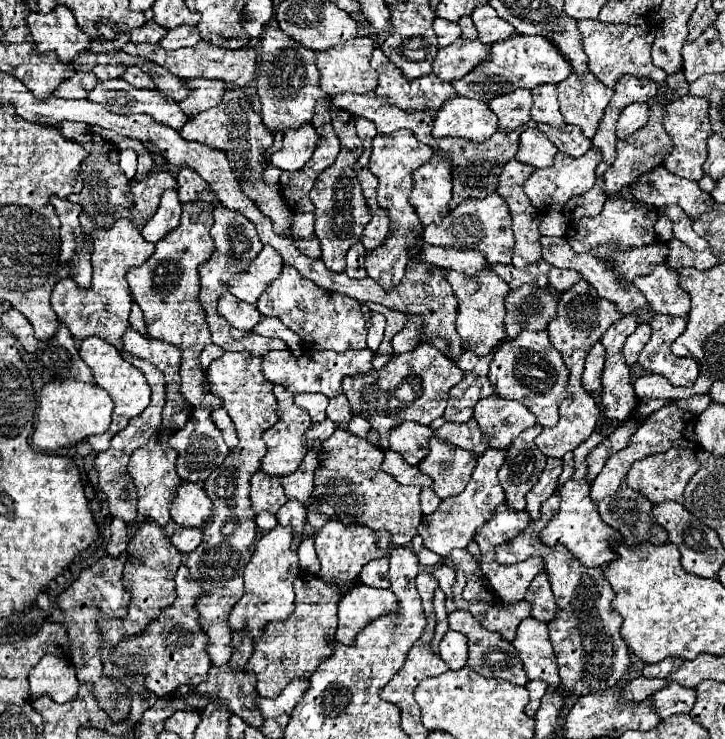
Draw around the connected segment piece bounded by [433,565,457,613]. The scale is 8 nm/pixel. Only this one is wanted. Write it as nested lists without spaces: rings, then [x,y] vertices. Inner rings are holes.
[[[441,565],[433,571],[433,577],[437,579],[441,591],[447,595],[447,611],[455,611],[455,599],[453,599],[453,583],[455,583],[455,569],[449,565]]]

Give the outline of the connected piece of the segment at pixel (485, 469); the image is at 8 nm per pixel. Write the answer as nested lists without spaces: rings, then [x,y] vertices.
[[[487,449],[477,459],[477,467],[475,467],[473,477],[471,477],[469,485],[465,487],[465,491],[455,495],[455,497],[443,499],[441,505],[437,507],[437,511],[427,515],[421,521],[417,531],[423,537],[423,545],[427,549],[431,549],[433,553],[437,553],[441,557],[447,557],[453,549],[463,549],[469,543],[469,539],[475,535],[475,531],[489,521],[495,507],[505,503],[505,491],[503,491],[503,487],[501,487],[501,483],[497,479],[497,473],[499,473],[499,469],[503,465],[503,459],[505,459],[505,451]]]

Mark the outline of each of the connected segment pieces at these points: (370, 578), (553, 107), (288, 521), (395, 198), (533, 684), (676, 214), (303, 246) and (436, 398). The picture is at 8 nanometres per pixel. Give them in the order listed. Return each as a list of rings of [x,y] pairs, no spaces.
[[[387,557],[377,559],[377,561],[369,561],[369,563],[363,567],[359,579],[361,579],[365,585],[387,589],[387,587],[389,587],[387,569],[389,569],[389,559],[387,559]]]
[[[553,83],[537,85],[533,91],[533,107],[531,107],[531,119],[537,123],[547,123],[551,127],[563,127],[565,121],[559,111],[557,101],[557,89]]]
[[[287,501],[287,503],[277,511],[277,521],[279,521],[279,525],[283,525],[283,527],[293,527],[293,531],[295,531],[293,547],[299,547],[299,543],[301,543],[305,517],[307,517],[307,509],[305,509],[305,505],[299,503],[299,501]]]
[[[399,129],[389,135],[377,135],[373,139],[373,153],[371,153],[369,169],[379,179],[377,201],[381,207],[385,207],[389,211],[391,237],[385,241],[385,245],[375,249],[371,255],[367,255],[365,269],[367,269],[369,277],[373,277],[386,291],[391,291],[405,277],[405,267],[407,267],[407,259],[409,259],[407,249],[411,245],[415,245],[415,241],[421,239],[421,235],[423,235],[423,225],[417,217],[417,211],[413,211],[413,205],[409,203],[409,195],[415,185],[413,171],[417,167],[421,167],[431,157],[431,153],[433,153],[433,149],[429,145],[423,145],[409,129]]]
[[[529,681],[525,687],[529,691],[529,715],[533,717],[535,711],[539,709],[539,701],[545,693],[545,681]]]
[[[669,205],[665,207],[667,217],[673,221],[673,235],[675,239],[683,241],[687,247],[691,247],[693,251],[705,251],[709,245],[705,239],[701,239],[695,231],[693,231],[693,221],[677,207],[677,205]]]
[[[311,237],[311,239],[295,239],[295,245],[301,249],[301,253],[305,253],[309,257],[321,257],[321,245],[319,245],[317,237]]]
[[[419,343],[413,351],[393,355],[391,361],[377,371],[367,371],[359,375],[347,375],[343,381],[343,395],[349,399],[355,415],[365,417],[373,429],[381,433],[381,449],[389,449],[385,441],[389,429],[401,421],[417,421],[429,425],[433,419],[441,417],[447,407],[449,389],[463,379],[463,371],[449,361],[431,343]]]

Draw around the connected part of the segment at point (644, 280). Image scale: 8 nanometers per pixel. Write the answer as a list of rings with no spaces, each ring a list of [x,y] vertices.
[[[667,263],[651,265],[651,273],[645,277],[635,277],[633,285],[645,295],[647,303],[657,313],[687,317],[689,313],[689,293],[679,287],[679,273]]]

